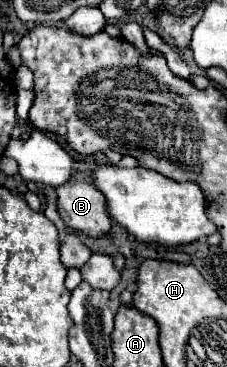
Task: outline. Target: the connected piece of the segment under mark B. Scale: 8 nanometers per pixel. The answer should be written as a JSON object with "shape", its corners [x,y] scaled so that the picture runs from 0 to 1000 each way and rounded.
{"shape":[[[326,482],[291,504],[256,515],[256,580],[291,619],[308,619],[335,640],[379,640],[396,651],[458,646],[493,602],[467,580],[458,531],[414,515],[414,504],[379,482]]]}

